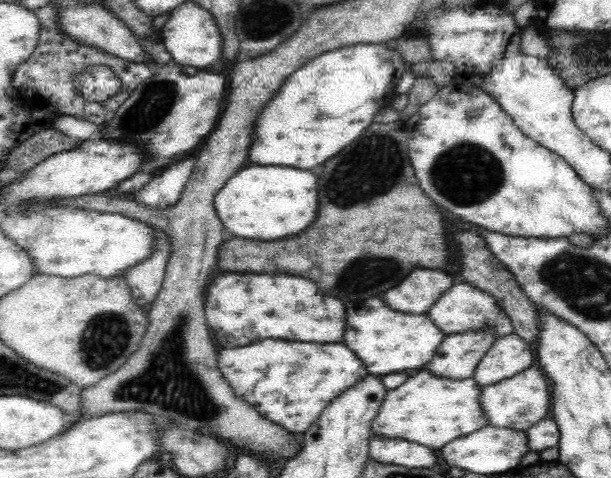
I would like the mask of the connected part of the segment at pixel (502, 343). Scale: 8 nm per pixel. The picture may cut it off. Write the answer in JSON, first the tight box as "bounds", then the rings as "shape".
{"bounds":[475,334,535,386],"shape":[[[509,334],[495,340],[489,352],[481,358],[475,370],[475,380],[481,386],[495,384],[535,366],[533,346],[517,334]]]}

